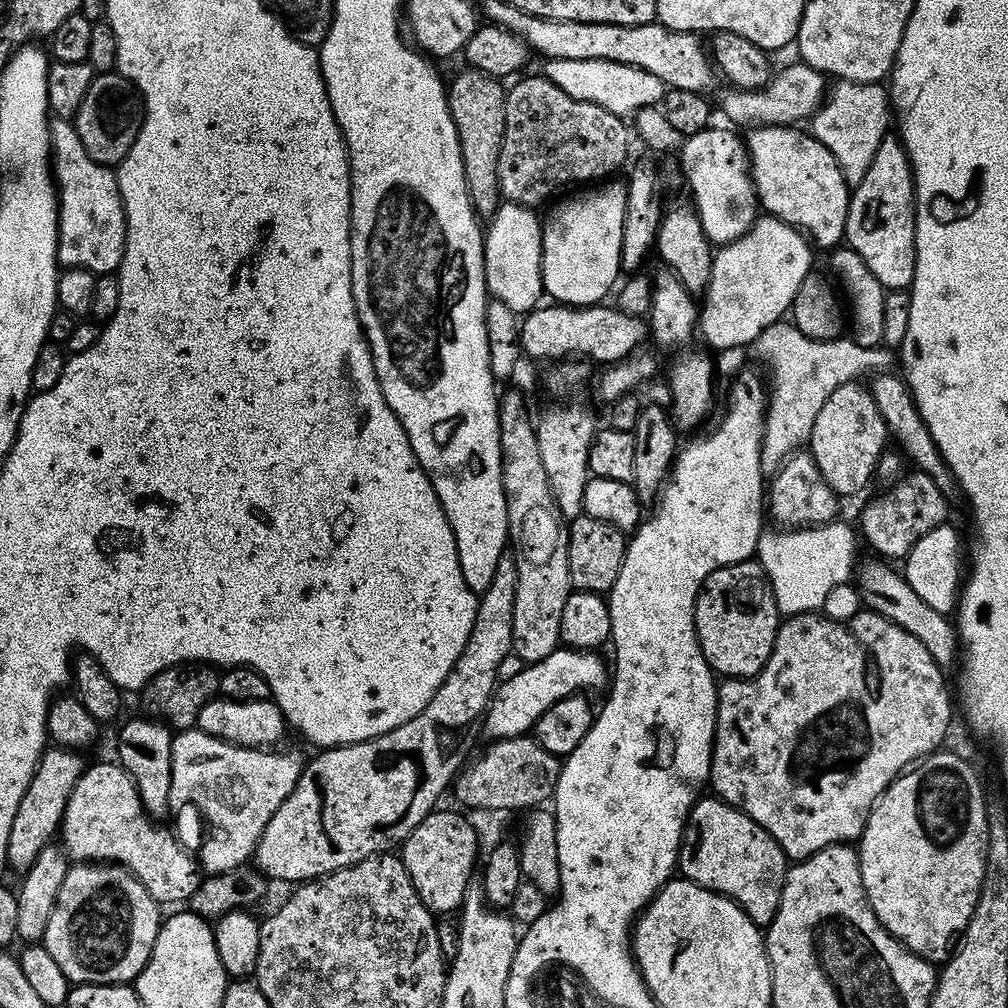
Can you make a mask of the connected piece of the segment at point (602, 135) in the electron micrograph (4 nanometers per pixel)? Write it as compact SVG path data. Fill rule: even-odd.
M543 74L523 76L504 94L506 130L502 134L502 154L498 154L498 186L501 197L507 203L521 204L523 208L536 210L539 209L539 204L546 203L551 196L559 197L559 192L571 184L588 186L603 181L611 177L608 176L611 172L618 171L628 156L628 128L623 124L625 121L610 110L594 102L572 98L561 86Z

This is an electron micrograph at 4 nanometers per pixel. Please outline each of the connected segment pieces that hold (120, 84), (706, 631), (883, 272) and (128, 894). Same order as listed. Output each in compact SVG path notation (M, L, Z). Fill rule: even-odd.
M119 71L101 72L93 75L90 90L86 90L86 98L82 98L74 123L82 146L86 146L86 154L90 154L94 162L119 166L126 154L130 154L140 127L144 125L144 98L135 84Z
M755 559L714 570L696 596L700 653L713 673L724 678L751 678L760 673L770 658L781 623L782 613L776 607L772 585Z
M889 134L874 153L874 162L866 170L866 178L851 189L848 197L848 213L844 227L847 247L853 248L866 262L866 267L886 290L893 288L911 289L916 269L916 185L912 179L912 163L899 135Z
M76 862L62 878L58 898L54 902L54 914L46 922L46 934L42 941L50 950L54 962L62 966L62 974L73 984L128 984L135 981L152 953L156 936L162 923L161 905L138 882L138 878L125 865L111 862Z

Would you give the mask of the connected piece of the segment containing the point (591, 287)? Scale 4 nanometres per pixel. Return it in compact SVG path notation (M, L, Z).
M604 182L599 186L589 187L581 196L572 196L569 200L561 199L556 209L552 212L552 217L549 220L545 219L542 224L542 231L544 237L542 238L542 266L540 267L540 273L544 279L544 292L547 295L552 295L553 301L559 302L564 306L596 306L601 303L600 300L608 291L613 288L617 283L616 275L621 275L622 269L620 267L620 251L622 250L622 234L624 233L624 219L626 218L626 210L628 209L628 190L623 183L620 184L608 184L612 182Z

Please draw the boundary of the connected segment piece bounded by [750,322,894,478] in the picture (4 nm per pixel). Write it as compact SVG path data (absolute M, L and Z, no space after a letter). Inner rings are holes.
M792 322L766 326L750 348L772 371L772 384L770 380L770 391L766 396L764 437L760 439L760 469L768 478L775 476L793 452L801 451L809 443L814 422L834 390L844 383L859 381L859 376L867 372L877 374L891 369L892 360L894 364L893 353L887 347L858 346L855 338L815 340Z

